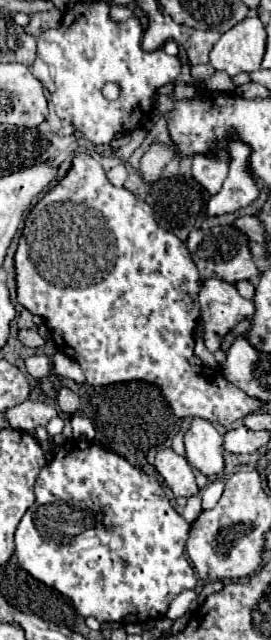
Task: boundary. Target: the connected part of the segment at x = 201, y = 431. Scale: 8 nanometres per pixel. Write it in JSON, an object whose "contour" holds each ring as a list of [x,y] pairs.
{"contour":[[[191,418],[185,432],[187,460],[197,466],[205,476],[213,478],[223,470],[223,438],[209,420]]]}

